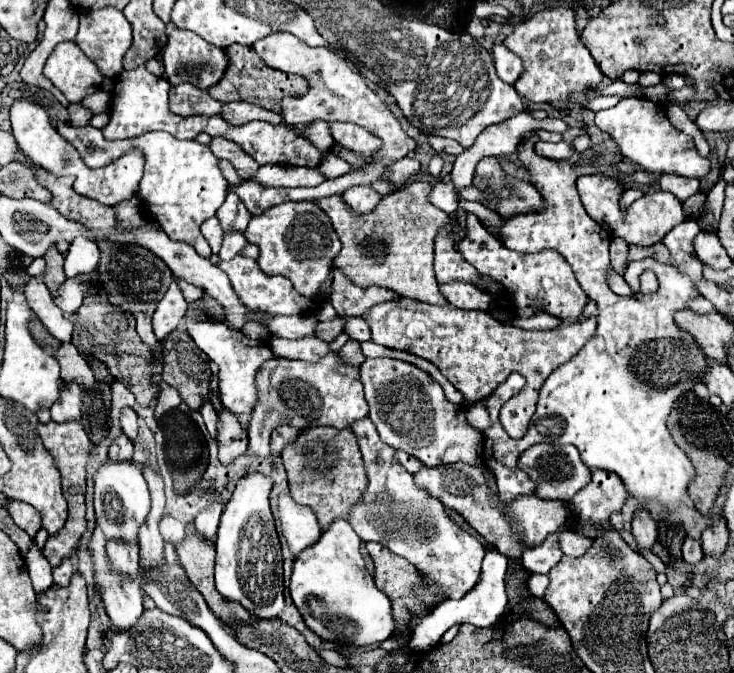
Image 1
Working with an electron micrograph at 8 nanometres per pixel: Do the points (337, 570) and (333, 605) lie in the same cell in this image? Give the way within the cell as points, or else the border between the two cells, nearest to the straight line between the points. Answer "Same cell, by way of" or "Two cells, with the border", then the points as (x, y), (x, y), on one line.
Same cell, by way of (337, 589)

